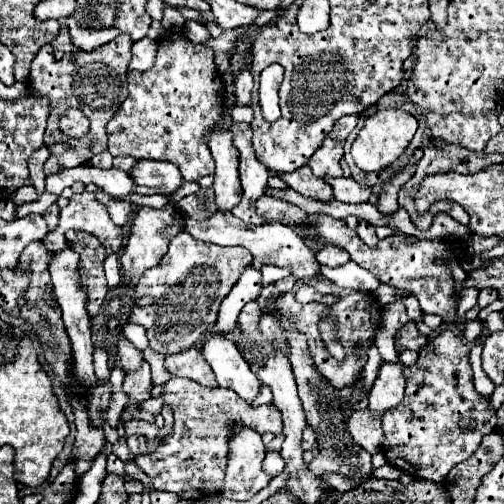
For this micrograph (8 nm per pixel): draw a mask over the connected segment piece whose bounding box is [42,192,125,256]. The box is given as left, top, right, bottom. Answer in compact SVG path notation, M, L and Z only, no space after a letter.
M91 192L73 194L69 204L61 208L56 230L46 234L42 239L43 244L50 252L60 252L66 248L65 234L70 229L83 230L99 238L107 250L107 256L119 254L123 250L123 228L113 224L105 206L101 206L101 202L97 202L95 194Z

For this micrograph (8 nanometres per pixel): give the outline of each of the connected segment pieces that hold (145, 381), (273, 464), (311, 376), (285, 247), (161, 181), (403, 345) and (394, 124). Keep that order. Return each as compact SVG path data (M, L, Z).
M147 362L141 364L141 370L137 370L137 374L125 378L123 388L129 394L129 404L149 398L149 378L151 378L151 368Z
M269 450L267 456L265 456L265 460L263 460L263 468L265 468L265 472L267 472L269 476L277 476L277 474L283 472L285 462L283 462L283 458L279 456L279 452Z
M271 284L271 286L263 286L261 288L261 294L257 298L257 304L259 308L265 312L265 314L271 314L273 318L279 320L283 332L285 332L285 344L289 346L289 362L293 366L293 374L295 374L295 382L297 382L297 388L299 388L299 398L301 398L301 404L303 404L303 410L305 410L305 418L307 418L307 424L313 428L313 432L317 434L317 442L319 442L319 456L309 464L309 470L315 474L315 476L323 476L323 474L341 474L345 478L351 480L353 488L361 486L363 482L371 480L373 478L373 466L371 466L371 454L367 450L363 450L349 434L345 422L347 418L351 416L351 408L349 406L343 406L339 402L339 396L335 394L335 388L321 376L317 374L317 368L315 368L315 362L313 362L313 356L309 354L309 346L307 346L307 338L303 332L299 332L295 328L295 318L293 316L283 316L277 308L275 308L275 302L277 298L281 296L281 292Z
M217 212L213 218L201 220L201 222L193 220L193 218L183 218L183 230L203 242L213 242L213 244L221 244L221 246L243 246L253 254L255 266L263 266L263 264L289 266L289 268L293 268L293 276L297 276L297 278L313 278L317 274L315 252L305 244L305 240L293 228L279 224L279 222L251 226L251 224L245 224L243 220L235 218L231 212Z
M137 160L137 166L133 166L129 176L133 176L133 182L137 182L139 186L161 188L167 196L183 184L177 166L157 160Z
M407 322L399 332L397 332L397 338L395 338L395 344L397 344L397 350L407 350L407 348L415 348L415 352L419 352L427 342L427 336L419 336L419 330L413 322Z
M399 108L377 110L375 114L371 114L365 120L365 126L359 130L359 134L351 146L351 156L353 156L355 164L365 172L375 172L375 170L387 168L393 160L397 160L405 152L405 148L409 146L409 142L415 136L415 130L417 130L417 120L409 112L399 110Z

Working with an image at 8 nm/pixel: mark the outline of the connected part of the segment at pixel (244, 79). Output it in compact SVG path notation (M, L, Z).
M247 62L245 68L237 72L237 80L235 80L237 106L247 106L251 102L251 88L253 88L253 76L251 76L251 64Z

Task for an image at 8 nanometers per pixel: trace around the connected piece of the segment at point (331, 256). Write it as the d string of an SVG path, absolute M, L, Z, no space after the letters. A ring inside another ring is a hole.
M323 246L319 252L317 252L317 262L319 264L325 264L325 266L343 266L349 262L349 252L343 250L343 248L337 248L337 246Z

